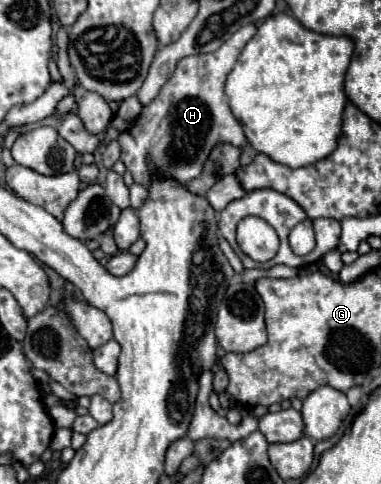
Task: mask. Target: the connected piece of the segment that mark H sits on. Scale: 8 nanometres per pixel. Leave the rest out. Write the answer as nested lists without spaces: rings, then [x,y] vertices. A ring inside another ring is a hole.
[[[245,25],[231,39],[227,39],[217,51],[181,59],[175,73],[159,91],[157,99],[145,105],[139,117],[131,123],[131,127],[119,135],[121,161],[133,173],[135,183],[149,185],[151,175],[147,171],[145,161],[147,153],[151,153],[161,173],[187,185],[193,177],[201,173],[205,159],[209,157],[211,149],[217,143],[231,143],[237,147],[247,145],[243,129],[231,113],[223,87],[227,73],[233,69],[241,49],[255,35],[255,31],[257,31],[255,25]]]

